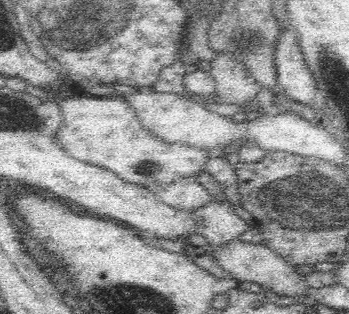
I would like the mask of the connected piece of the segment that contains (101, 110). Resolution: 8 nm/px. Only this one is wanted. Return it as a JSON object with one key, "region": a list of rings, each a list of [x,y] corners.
{"region":[[[79,95],[60,103],[60,109],[62,127],[56,133],[60,147],[80,161],[88,161],[92,165],[102,163],[104,169],[116,173],[124,181],[135,184],[147,181],[170,183],[179,177],[195,176],[204,170],[204,163],[209,159],[208,152],[184,144],[164,142],[144,130],[123,96]]]}

